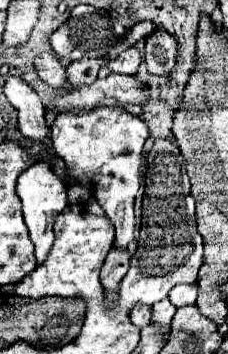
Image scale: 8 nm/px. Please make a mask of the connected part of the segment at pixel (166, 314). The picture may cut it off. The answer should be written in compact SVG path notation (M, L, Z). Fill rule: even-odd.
M163 299L163 301L159 301L159 303L153 305L153 319L157 323L169 325L171 319L173 319L173 315L175 315L175 305L169 303L169 299Z

